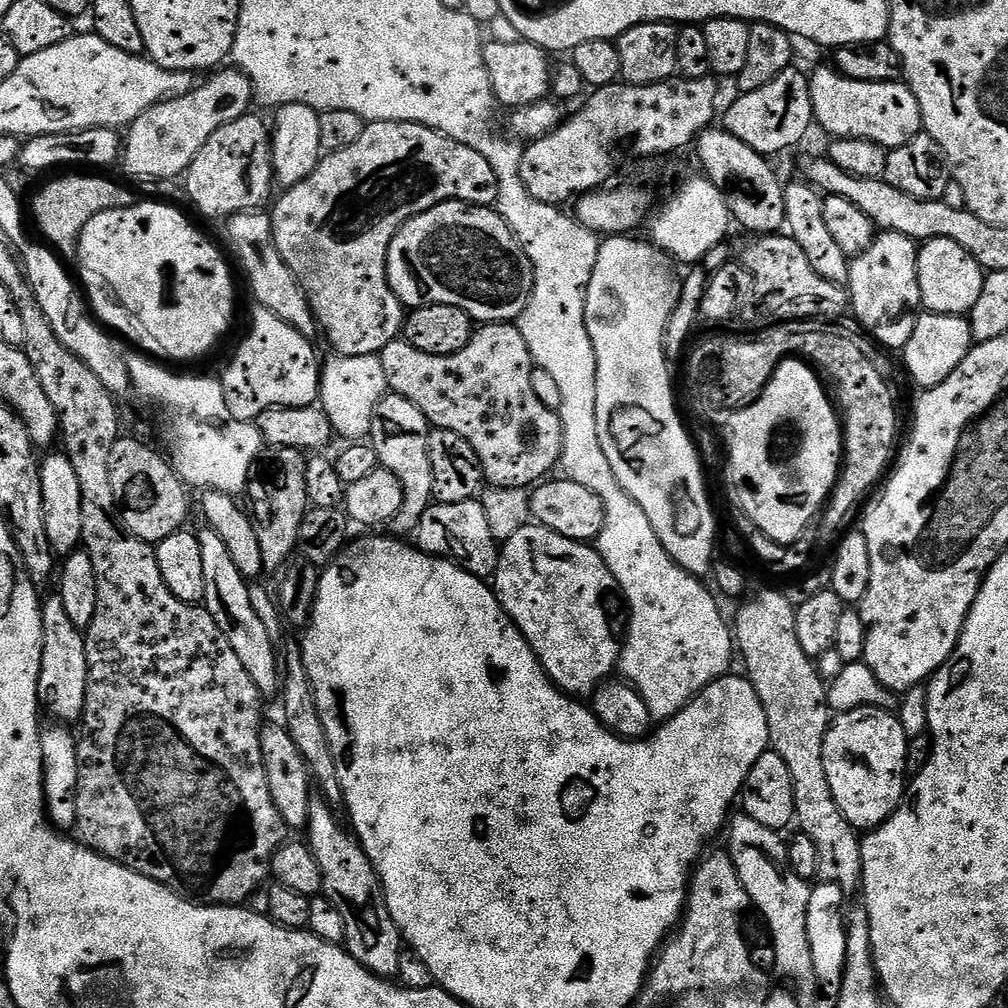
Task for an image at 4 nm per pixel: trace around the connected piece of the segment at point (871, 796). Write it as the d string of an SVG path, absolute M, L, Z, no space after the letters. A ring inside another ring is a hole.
M859 708L831 717L826 738L822 742L822 762L826 766L826 782L830 782L830 794L834 794L838 810L842 810L846 822L850 822L852 828L857 830L878 828L894 814L906 791L904 772L909 771L909 747L910 738L906 730L902 730L899 715L888 708Z

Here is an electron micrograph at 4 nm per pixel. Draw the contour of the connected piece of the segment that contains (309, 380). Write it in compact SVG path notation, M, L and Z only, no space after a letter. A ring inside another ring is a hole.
M257 307L252 316L252 333L241 342L228 364L228 369L222 375L226 406L230 406L230 414L239 420L249 422L259 421L263 412L271 408L311 408L320 398L320 373L322 371L321 357L316 357L313 341L303 336L294 326L282 322L278 314Z

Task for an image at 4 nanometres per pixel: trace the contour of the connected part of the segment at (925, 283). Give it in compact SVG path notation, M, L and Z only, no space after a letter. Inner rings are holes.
M950 238L923 241L918 248L918 286L922 290L922 305L927 311L962 316L971 312L978 294L982 294L985 269L970 253L962 250Z

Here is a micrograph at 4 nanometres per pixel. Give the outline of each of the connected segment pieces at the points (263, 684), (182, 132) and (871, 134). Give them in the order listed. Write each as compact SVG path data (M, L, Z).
M210 527L199 529L198 535L202 546L202 570L206 581L206 594L203 607L218 622L218 630L226 634L226 642L230 642L234 654L238 654L246 674L254 678L254 686L258 686L261 697L269 698L281 691L282 664L278 657L277 645L266 634L266 626L262 618L254 610L250 602L249 581L240 573L238 566L230 559L230 550L226 550L226 542L218 538L218 534Z
M228 66L209 75L208 78L209 80L205 84L197 83L186 94L173 96L170 100L163 100L161 104L155 104L134 123L127 125L128 137L125 135L122 140L122 165L124 164L125 170L130 175L145 176L148 180L172 180L175 176L183 177L187 173L188 167L194 162L198 150L202 150L202 146L206 146L206 142L210 138L210 134L214 134L214 130L249 115L251 108L248 107L253 107L254 97L252 83L245 72L241 72L235 66Z
M835 67L811 73L810 102L815 123L837 140L869 140L886 149L897 148L921 135L924 123L912 89L904 82L858 82L846 78Z

